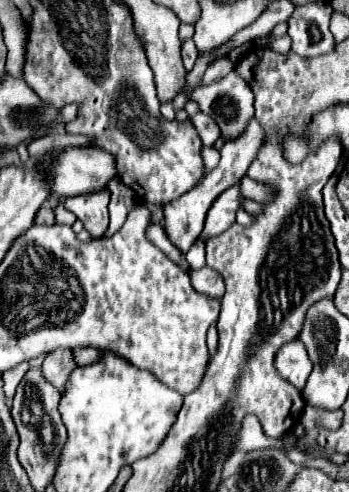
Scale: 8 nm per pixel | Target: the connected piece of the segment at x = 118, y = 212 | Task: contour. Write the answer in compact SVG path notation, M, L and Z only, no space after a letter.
M113 178L113 182L109 182L109 190L111 190L111 204L109 204L111 222L103 234L107 238L123 226L127 212L133 208L133 190L129 190L119 178Z

